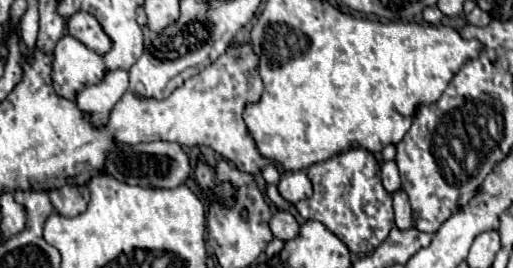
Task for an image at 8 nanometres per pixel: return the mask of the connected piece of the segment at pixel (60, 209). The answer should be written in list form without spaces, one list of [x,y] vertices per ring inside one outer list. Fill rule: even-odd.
[[[63,185],[59,189],[49,191],[49,199],[53,209],[63,217],[77,217],[87,209],[89,191],[87,187],[77,185]]]

